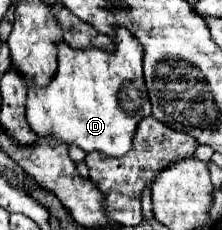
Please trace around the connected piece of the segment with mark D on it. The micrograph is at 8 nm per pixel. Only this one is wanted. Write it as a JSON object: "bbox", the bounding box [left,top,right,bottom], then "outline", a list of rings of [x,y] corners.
{"bbox":[26,30,152,158],"outline":[[[116,30],[116,52],[106,50],[74,50],[58,44],[58,72],[46,88],[28,88],[26,120],[36,136],[58,144],[78,146],[86,154],[100,152],[110,158],[124,156],[134,140],[138,124],[152,116],[150,98],[146,96],[142,74],[142,48],[126,30]]]}

